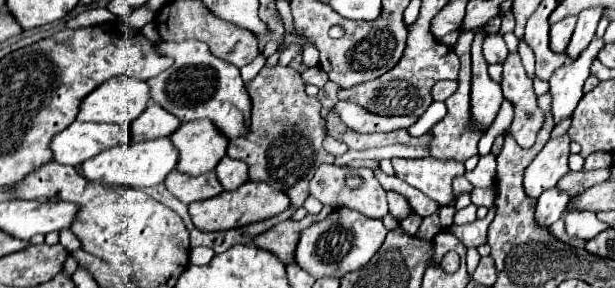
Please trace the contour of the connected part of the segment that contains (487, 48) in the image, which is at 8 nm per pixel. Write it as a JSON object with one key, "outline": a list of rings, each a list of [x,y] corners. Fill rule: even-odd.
{"outline":[[[487,33],[483,39],[483,57],[487,63],[503,63],[509,49],[499,33]]]}

